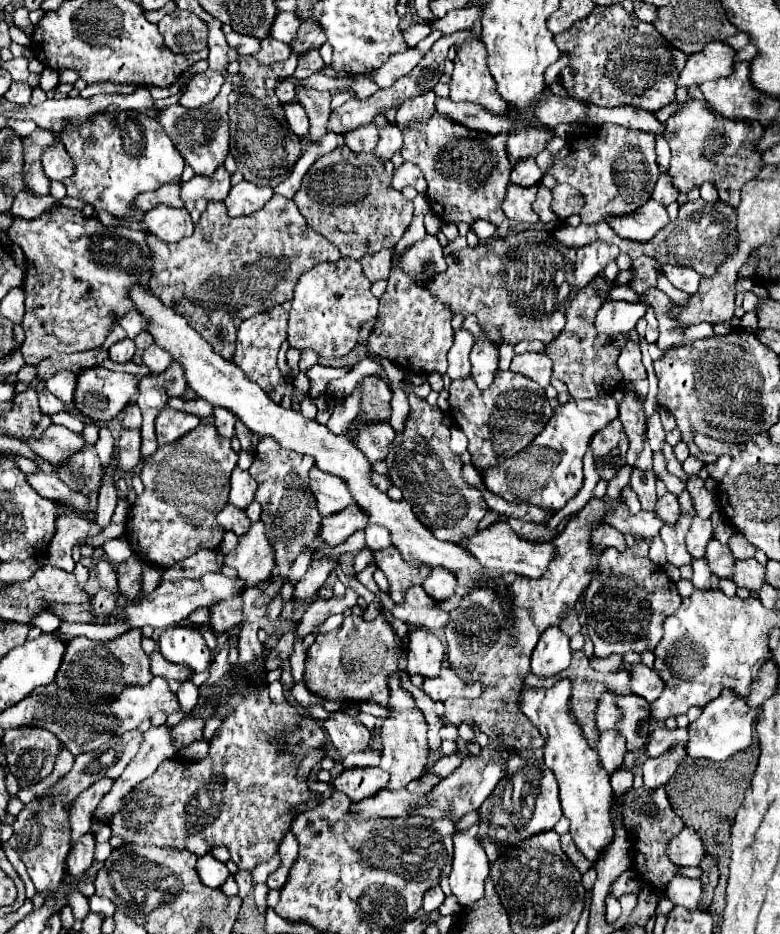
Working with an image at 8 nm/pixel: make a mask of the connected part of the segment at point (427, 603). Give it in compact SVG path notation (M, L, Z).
M411 586L403 596L403 604L395 604L391 614L409 626L423 626L435 632L441 632L447 626L449 616L437 608L437 602L431 600L421 586Z

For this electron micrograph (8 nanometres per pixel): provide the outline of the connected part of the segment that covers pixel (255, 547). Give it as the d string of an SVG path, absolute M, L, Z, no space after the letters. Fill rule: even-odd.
M261 522L253 524L247 536L239 538L237 548L223 556L223 564L237 568L239 578L249 584L255 584L263 580L263 576L271 574L271 568L275 566L275 550L263 534Z

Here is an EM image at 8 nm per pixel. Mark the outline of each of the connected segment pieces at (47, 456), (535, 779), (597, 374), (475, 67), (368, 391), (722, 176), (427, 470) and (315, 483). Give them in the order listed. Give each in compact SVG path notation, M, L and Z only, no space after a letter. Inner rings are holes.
M51 424L43 436L39 438L29 438L25 440L29 444L29 448L41 456L43 460L51 462L51 464L63 464L73 452L81 450L85 446L81 434L75 434L71 430L67 430L65 426L55 426Z
M511 756L507 760L505 776L495 786L495 792L479 808L479 840L489 856L489 860L499 858L503 848L511 848L519 840L533 836L535 832L551 830L561 818L559 790L553 772L547 770L543 760L527 760L521 756Z
M593 284L581 288L565 310L567 324L563 332L545 348L545 354L553 360L553 376L567 386L573 398L595 398L611 394L623 380L623 374L617 368L619 348L613 344L613 336L599 334L595 330L595 314L607 300L609 296L599 296L599 290Z
M479 38L471 42L463 42L457 48L457 56L453 60L451 74L451 100L473 102L487 108L491 114L505 114L507 102L497 92L497 84L493 76L487 72L487 50Z
M365 376L361 380L363 394L361 394L361 412L357 414L355 420L347 424L347 440L355 442L357 432L365 424L373 422L387 422L391 416L391 390L389 386L379 378L379 376Z
M699 86L687 88L687 100L681 104L681 108L665 122L665 140L671 148L671 166L669 176L673 186L687 194L693 186L701 186L703 182L711 182L717 188L719 200L727 206L739 204L739 192L741 188L753 180L763 164L759 164L761 154L755 150L757 140L763 135L764 127L759 123L749 123L744 120L735 120L739 136L731 136L725 126L733 122L732 119L715 118L715 112L705 104L703 94L699 92ZM744 135L746 135L744 140Z
M405 382L403 388L409 396L411 414L405 422L405 432L397 434L395 444L387 456L387 466L391 482L403 490L403 498L413 506L415 516L433 532L435 538L457 542L469 538L477 532L479 520L485 516L487 506L483 504L483 494L471 488L461 476L461 458L449 450L449 428L441 424L443 412L437 406L419 400L411 390L413 384ZM445 486L445 496L437 490Z
M319 468L309 470L309 492L317 500L317 510L321 516L331 516L353 502L351 492L347 492L347 484L343 484L337 476L319 472Z

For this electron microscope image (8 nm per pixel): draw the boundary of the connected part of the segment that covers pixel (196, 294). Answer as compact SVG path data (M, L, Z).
M273 196L259 212L255 212L255 216L245 218L231 218L223 202L209 202L195 228L195 236L181 240L179 244L167 244L157 236L147 234L147 246L153 258L149 288L163 304L187 318L191 328L195 328L225 360L231 360L235 352L235 332L245 318L291 300L293 288L303 272L319 262L337 262L341 258L331 242L307 226L295 202L283 196Z

